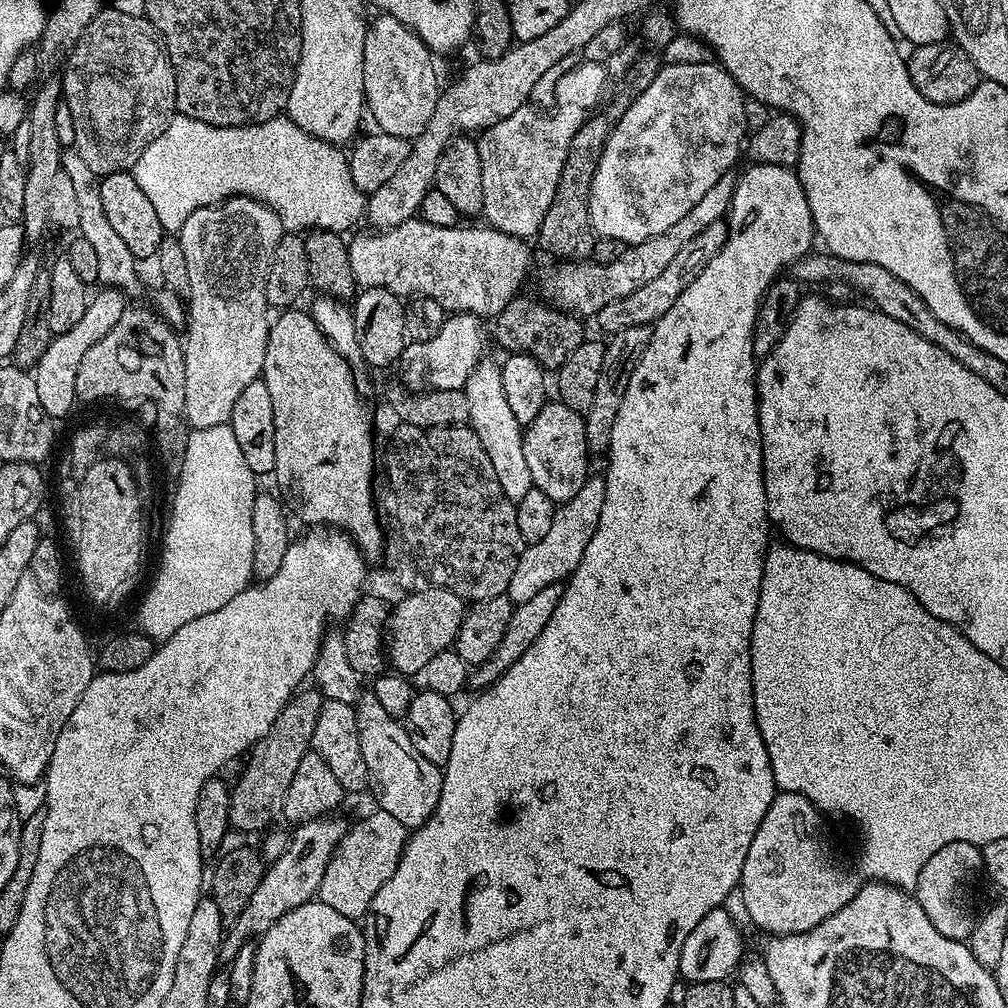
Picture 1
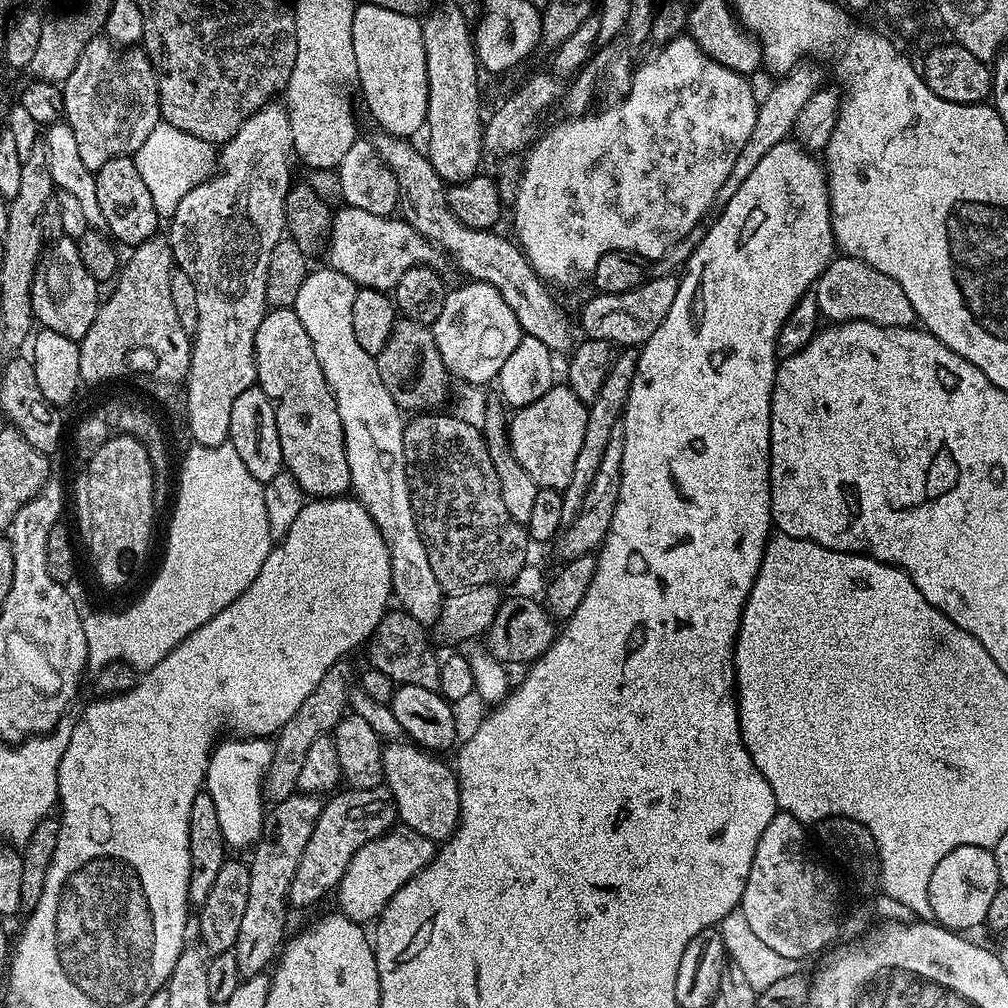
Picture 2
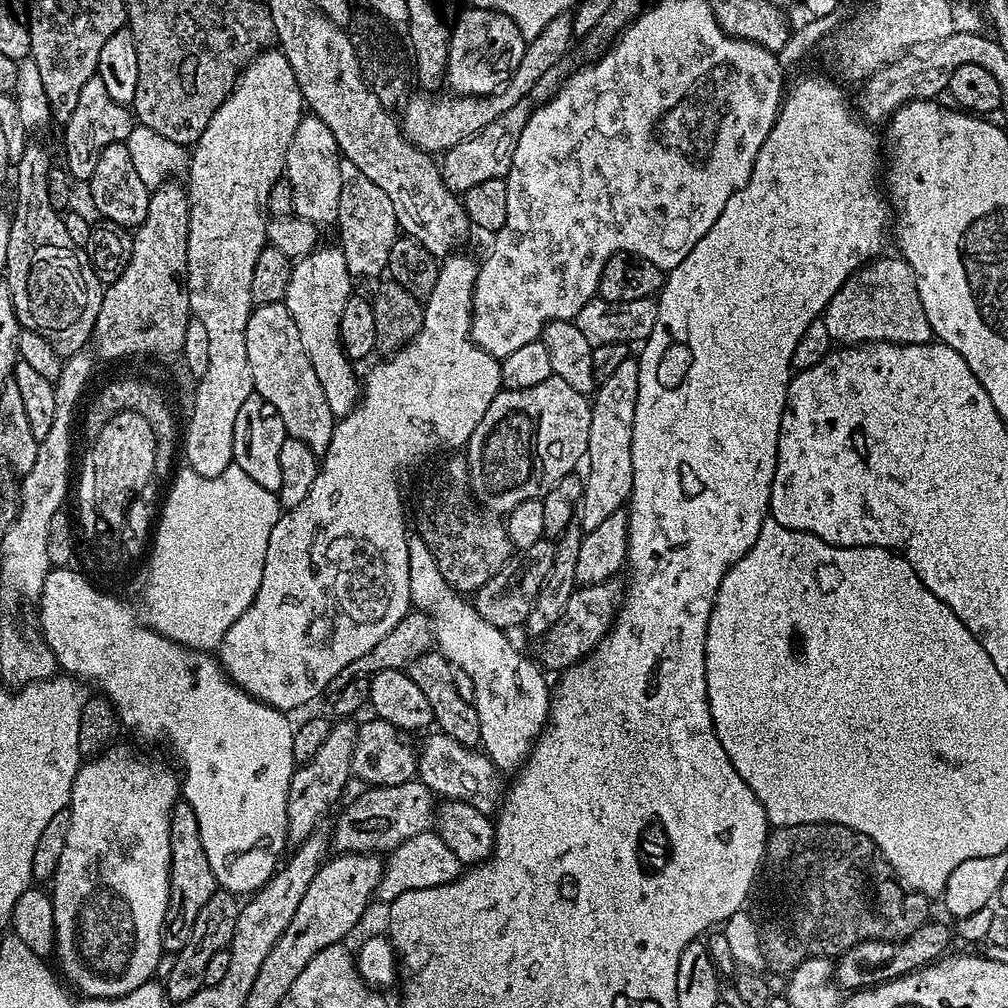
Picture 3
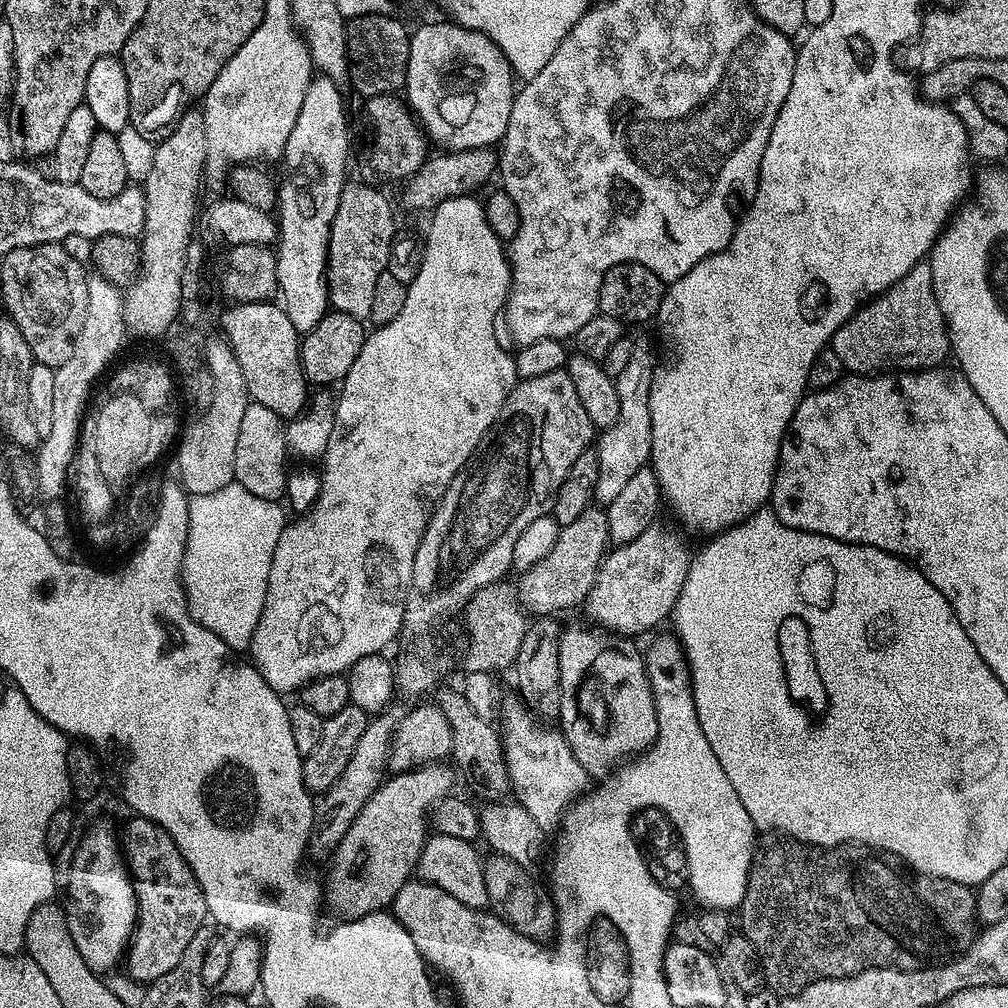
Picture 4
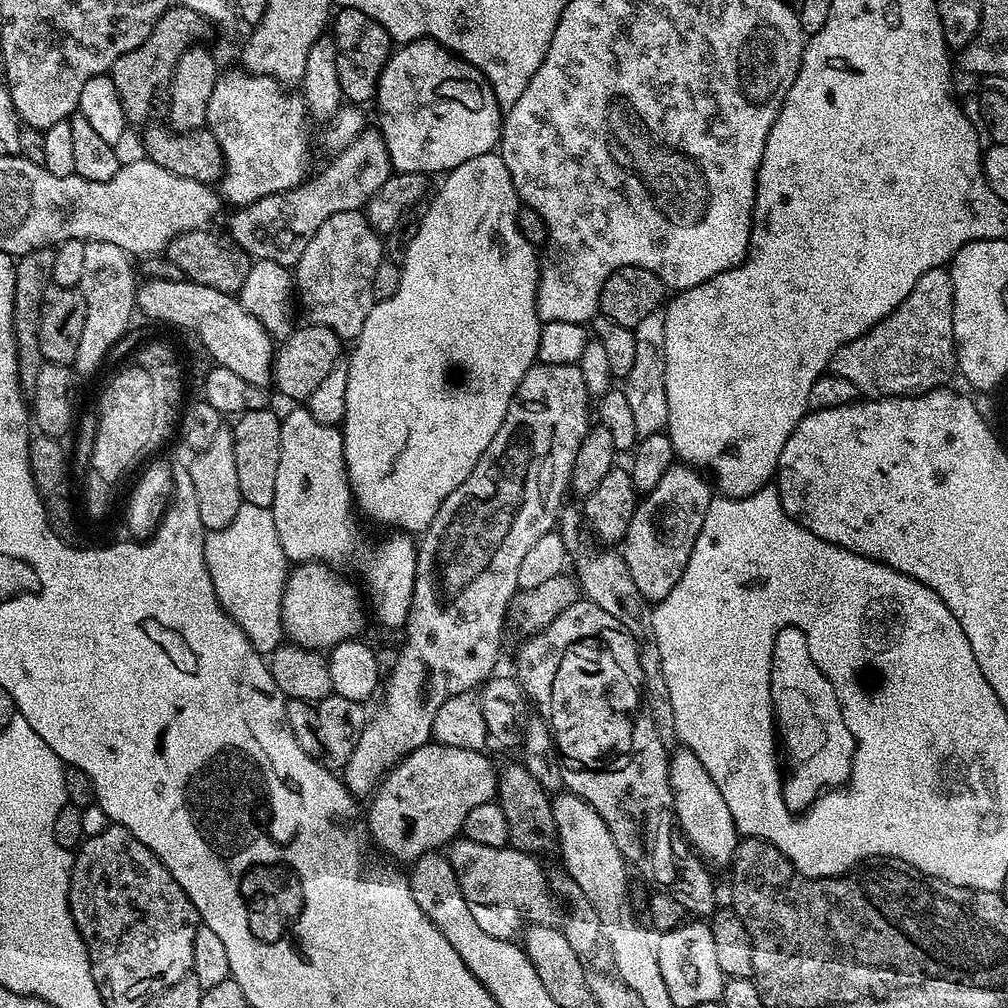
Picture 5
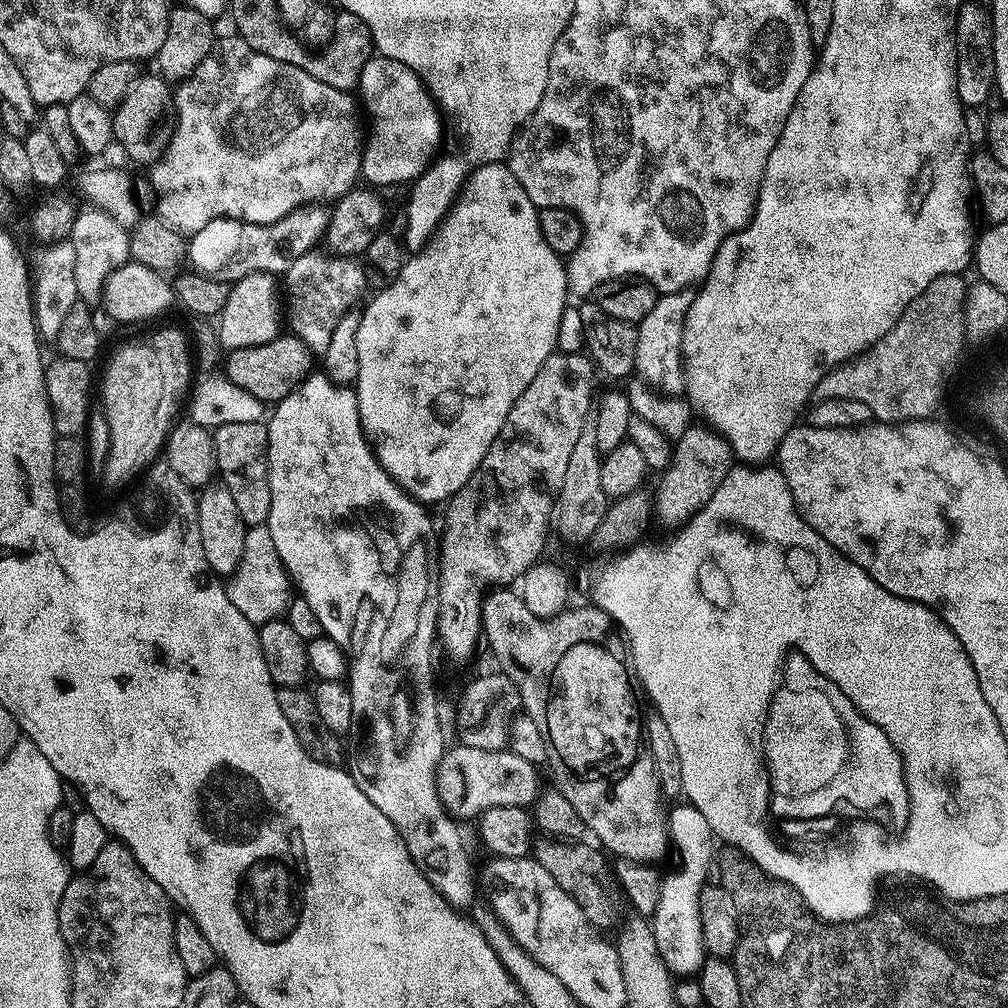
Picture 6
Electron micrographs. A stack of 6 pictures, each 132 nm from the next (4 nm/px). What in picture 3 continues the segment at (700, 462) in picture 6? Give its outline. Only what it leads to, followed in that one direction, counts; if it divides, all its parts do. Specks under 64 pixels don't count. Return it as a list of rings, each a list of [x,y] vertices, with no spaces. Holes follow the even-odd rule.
[[[613,578],[594,586],[577,587],[570,594],[563,616],[554,622],[554,626],[547,633],[539,637],[538,663],[541,669],[549,673],[550,671],[556,672],[555,674],[563,673],[564,669],[573,668],[578,661],[590,655],[600,645],[604,635],[612,629],[612,621],[620,611],[622,599],[620,582],[619,579]]]

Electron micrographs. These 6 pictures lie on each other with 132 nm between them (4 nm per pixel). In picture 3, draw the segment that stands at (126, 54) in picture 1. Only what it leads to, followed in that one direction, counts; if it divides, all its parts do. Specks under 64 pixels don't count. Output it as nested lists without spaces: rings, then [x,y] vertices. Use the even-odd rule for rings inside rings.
[[[94,78],[82,86],[82,94],[78,94],[78,103],[74,105],[74,114],[63,125],[64,128],[64,160],[67,173],[73,181],[87,182],[94,174],[95,159],[100,151],[111,144],[127,141],[134,127],[134,116],[125,105],[114,102],[110,94],[106,94],[106,86],[102,86],[99,78]]]

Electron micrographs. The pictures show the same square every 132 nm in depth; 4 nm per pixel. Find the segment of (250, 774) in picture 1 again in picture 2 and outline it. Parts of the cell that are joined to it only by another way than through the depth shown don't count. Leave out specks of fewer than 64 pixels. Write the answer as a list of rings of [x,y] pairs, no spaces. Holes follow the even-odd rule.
[[[336,665],[322,676],[314,691],[302,702],[293,718],[283,724],[277,732],[273,743],[271,764],[264,776],[264,795],[267,801],[276,803],[295,795],[299,771],[302,770],[303,759],[308,747],[315,738],[331,733],[341,717],[347,711],[348,672],[343,665]]]

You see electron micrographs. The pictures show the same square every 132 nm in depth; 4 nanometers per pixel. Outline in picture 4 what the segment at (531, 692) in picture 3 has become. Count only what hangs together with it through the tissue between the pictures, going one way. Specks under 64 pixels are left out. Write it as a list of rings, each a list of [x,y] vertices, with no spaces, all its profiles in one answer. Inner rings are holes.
[[[519,699],[510,701],[505,708],[503,705],[502,720],[503,716],[502,739],[511,791],[516,791],[515,799],[528,810],[530,818],[538,821],[541,829],[555,829],[573,801],[585,795],[589,773],[574,758],[564,733],[555,727],[543,728],[544,724]]]

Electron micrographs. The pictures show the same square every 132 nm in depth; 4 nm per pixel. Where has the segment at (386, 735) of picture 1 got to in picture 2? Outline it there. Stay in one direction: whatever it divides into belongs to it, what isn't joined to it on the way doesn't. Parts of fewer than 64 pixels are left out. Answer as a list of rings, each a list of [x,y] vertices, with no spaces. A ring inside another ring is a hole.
[[[388,742],[383,745],[382,770],[383,783],[386,785],[392,800],[396,803],[396,814],[403,827],[414,830],[434,842],[443,842],[452,835],[460,821],[460,783],[456,780],[455,771],[440,761],[441,757],[421,750],[410,742]]]

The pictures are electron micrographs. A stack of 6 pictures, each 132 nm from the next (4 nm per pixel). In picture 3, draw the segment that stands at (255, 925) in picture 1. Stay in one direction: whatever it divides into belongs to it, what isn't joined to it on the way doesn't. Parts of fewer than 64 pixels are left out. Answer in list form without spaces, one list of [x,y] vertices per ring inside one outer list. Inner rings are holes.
[[[419,778],[407,780],[393,788],[372,786],[364,791],[368,792],[354,797],[348,805],[345,803],[339,809],[340,817],[330,828],[330,844],[337,853],[387,854],[418,834],[433,831],[438,800]]]

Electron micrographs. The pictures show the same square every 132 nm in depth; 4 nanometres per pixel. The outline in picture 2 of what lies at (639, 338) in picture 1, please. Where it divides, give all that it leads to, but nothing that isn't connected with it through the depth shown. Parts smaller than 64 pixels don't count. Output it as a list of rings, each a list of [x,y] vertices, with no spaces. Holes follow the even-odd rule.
[[[632,348],[623,349],[620,353],[613,359],[611,369],[608,371],[606,381],[602,382],[602,389],[600,389],[598,397],[592,404],[588,405],[586,431],[582,440],[582,447],[578,450],[571,480],[567,483],[566,488],[561,491],[563,525],[572,522],[584,504],[585,494],[588,493],[589,486],[598,472],[599,463],[602,462],[602,457],[606,452],[606,446],[609,445],[612,435],[615,435],[625,403],[628,401],[630,386],[636,373],[638,354]]]

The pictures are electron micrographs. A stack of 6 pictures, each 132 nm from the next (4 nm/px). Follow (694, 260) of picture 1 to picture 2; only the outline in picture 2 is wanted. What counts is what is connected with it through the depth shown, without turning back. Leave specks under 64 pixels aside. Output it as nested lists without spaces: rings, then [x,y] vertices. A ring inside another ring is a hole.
[[[660,274],[655,278],[656,280],[645,279],[630,292],[593,295],[594,298],[585,304],[580,316],[583,335],[587,339],[606,341],[624,348],[643,345],[669,313],[679,284],[679,279],[672,274]]]

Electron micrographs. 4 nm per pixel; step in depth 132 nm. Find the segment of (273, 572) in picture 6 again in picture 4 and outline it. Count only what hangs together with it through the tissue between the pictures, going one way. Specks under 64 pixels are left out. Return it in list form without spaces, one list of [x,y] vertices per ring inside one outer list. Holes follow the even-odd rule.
[[[231,483],[214,494],[202,494],[189,499],[190,526],[188,541],[184,547],[184,559],[180,575],[184,585],[184,597],[188,599],[188,611],[210,634],[218,634],[222,642],[233,650],[247,649],[254,638],[258,618],[262,618],[262,606],[266,602],[266,582],[270,578],[270,562],[274,558],[274,546],[286,523],[283,503],[258,498],[241,484]]]

